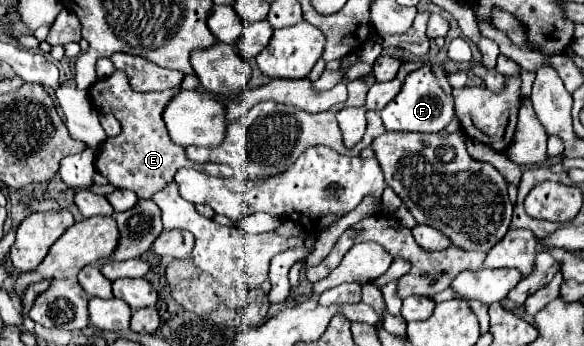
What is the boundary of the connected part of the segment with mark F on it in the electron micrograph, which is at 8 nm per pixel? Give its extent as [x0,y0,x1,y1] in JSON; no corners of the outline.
[381,64,455,132]

